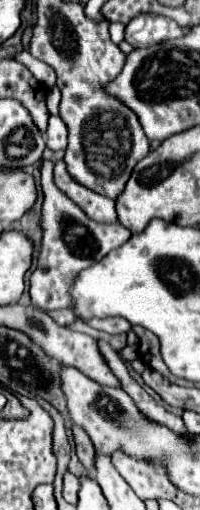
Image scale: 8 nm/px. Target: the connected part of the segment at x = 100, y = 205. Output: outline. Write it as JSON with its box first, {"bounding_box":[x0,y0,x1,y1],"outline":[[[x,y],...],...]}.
{"bounding_box":[53,160,117,224],"outline":[[[59,160],[55,164],[55,170],[53,170],[53,182],[55,186],[65,194],[69,196],[91,220],[95,222],[101,222],[101,224],[111,224],[111,222],[117,222],[117,212],[115,212],[115,202],[109,200],[107,196],[101,196],[77,182],[71,180],[71,176],[67,174],[67,168],[65,168],[65,162]]]}

